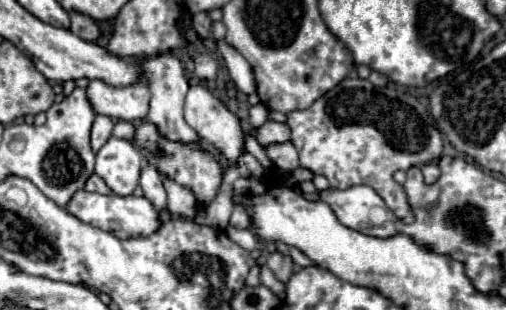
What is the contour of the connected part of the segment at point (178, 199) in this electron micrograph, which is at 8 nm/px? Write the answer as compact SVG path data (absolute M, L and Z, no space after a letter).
M168 176L162 178L166 192L168 192L168 210L174 216L184 216L184 218L194 218L196 216L196 196L190 188L170 180Z

